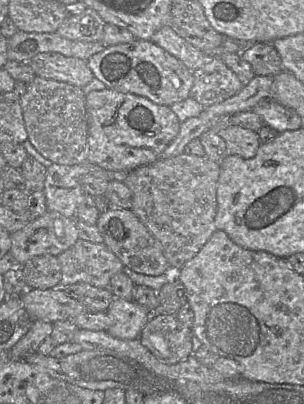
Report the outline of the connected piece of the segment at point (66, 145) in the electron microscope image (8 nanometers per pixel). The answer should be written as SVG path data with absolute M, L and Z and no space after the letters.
M35 76L20 97L28 140L54 164L77 165L87 161L88 121L85 94L80 87Z

